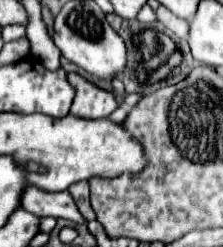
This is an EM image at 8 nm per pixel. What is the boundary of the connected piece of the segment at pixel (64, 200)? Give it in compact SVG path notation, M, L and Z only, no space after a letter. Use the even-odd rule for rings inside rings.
M30 186L22 196L22 208L32 214L38 214L40 218L52 216L52 218L70 220L74 224L86 222L78 212L70 192L44 192L38 190L36 186Z

